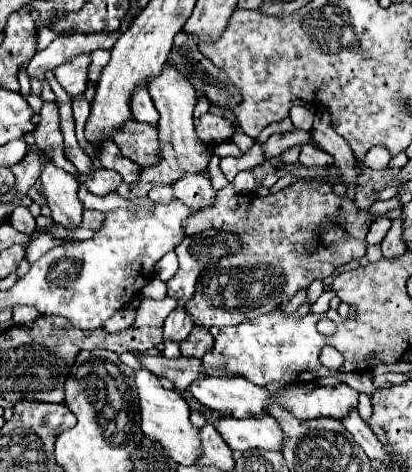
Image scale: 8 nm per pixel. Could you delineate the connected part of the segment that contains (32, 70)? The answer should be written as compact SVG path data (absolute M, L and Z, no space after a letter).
M98 32L96 36L58 36L48 48L36 52L36 56L26 66L26 74L28 78L36 78L42 82L42 98L54 100L54 92L46 80L46 72L54 72L60 64L76 58L78 54L88 54L96 48L110 50L118 36L120 32Z

